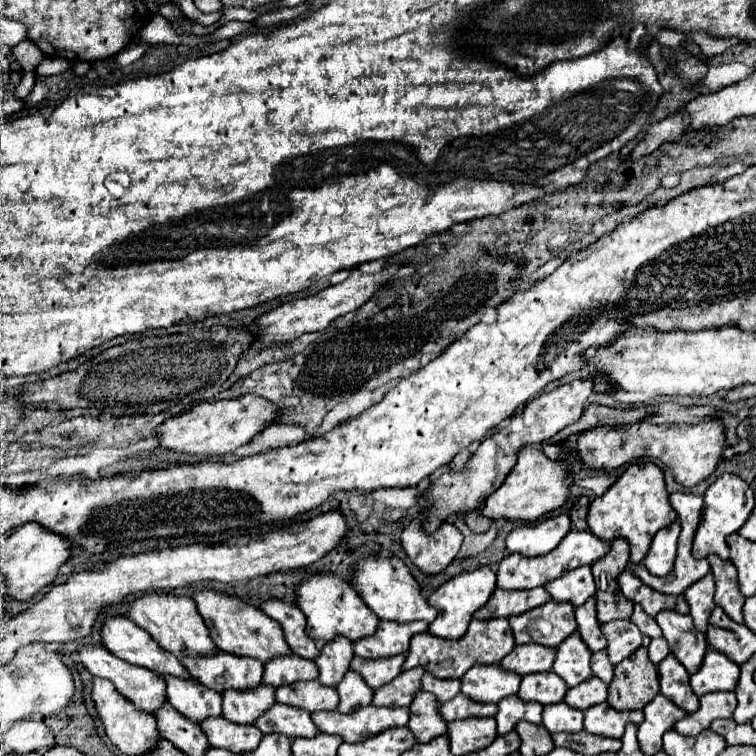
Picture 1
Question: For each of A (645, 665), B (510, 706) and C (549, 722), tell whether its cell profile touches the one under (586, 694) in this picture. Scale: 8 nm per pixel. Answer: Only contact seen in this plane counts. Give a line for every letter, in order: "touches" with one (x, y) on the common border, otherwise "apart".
A: touches (607, 692)
B: apart
C: touches (572, 706)

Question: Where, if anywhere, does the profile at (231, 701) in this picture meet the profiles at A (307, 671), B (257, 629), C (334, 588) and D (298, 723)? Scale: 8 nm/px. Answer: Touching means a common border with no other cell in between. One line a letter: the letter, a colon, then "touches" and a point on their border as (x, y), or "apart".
A: touches (269, 684)
B: apart
C: apart
D: touches (264, 711)

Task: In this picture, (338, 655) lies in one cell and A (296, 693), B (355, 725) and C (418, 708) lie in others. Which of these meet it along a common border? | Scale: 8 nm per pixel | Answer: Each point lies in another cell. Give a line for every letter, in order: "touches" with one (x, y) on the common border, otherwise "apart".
A: touches (325, 685)
B: apart
C: apart

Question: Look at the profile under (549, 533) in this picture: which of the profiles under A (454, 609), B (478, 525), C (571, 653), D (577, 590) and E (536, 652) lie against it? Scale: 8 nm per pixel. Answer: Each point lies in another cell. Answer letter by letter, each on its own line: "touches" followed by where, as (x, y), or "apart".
A: apart
B: apart
C: apart
D: apart
E: apart

